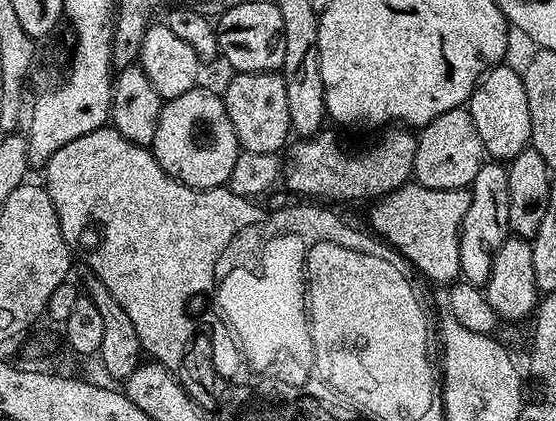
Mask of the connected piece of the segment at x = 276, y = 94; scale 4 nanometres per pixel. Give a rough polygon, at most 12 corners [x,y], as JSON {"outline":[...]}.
{"outline":[[279,72],[222,89],[245,153],[279,154],[292,124]]}

